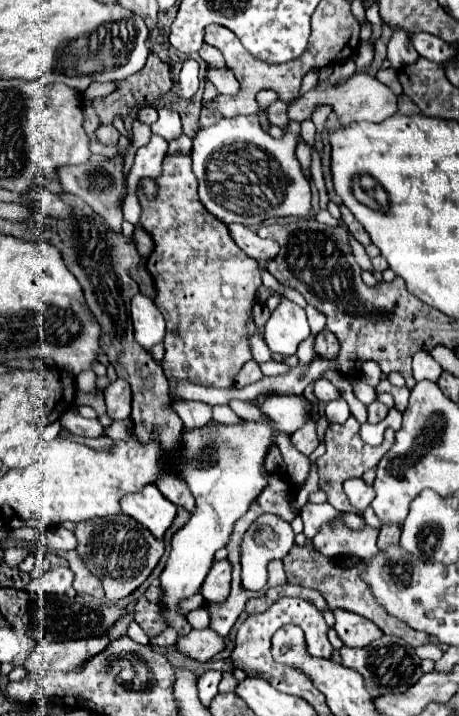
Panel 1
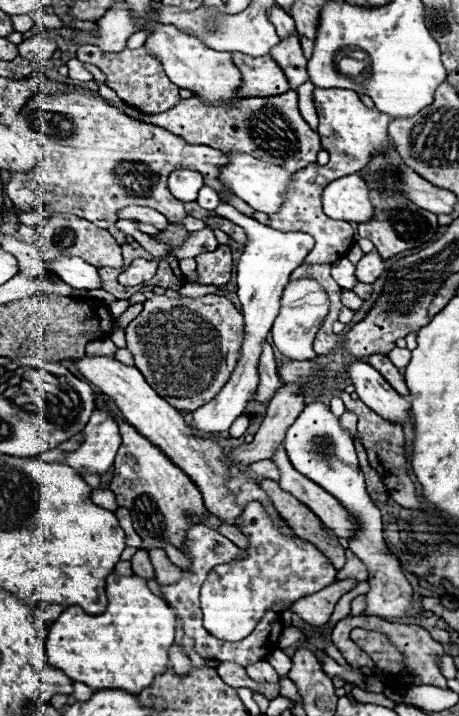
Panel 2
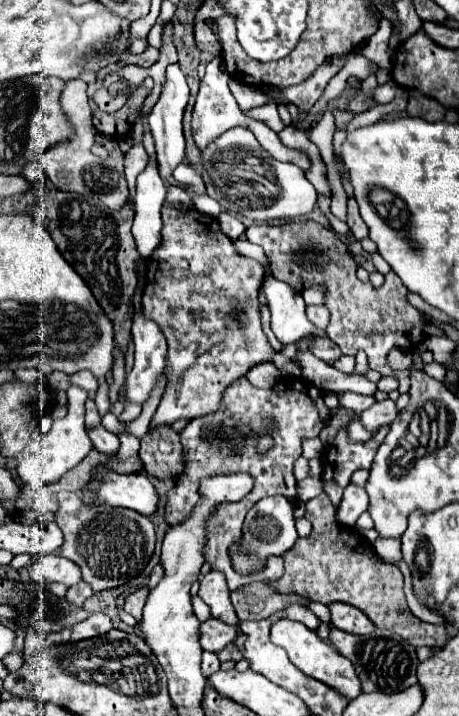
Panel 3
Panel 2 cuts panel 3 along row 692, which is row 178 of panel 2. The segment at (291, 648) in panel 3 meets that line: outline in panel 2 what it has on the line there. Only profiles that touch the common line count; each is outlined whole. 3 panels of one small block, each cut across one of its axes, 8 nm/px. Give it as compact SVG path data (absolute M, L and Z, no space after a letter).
M350 174L330 182L322 192L324 212L334 220L370 222L374 206L368 198L368 186L358 174Z

